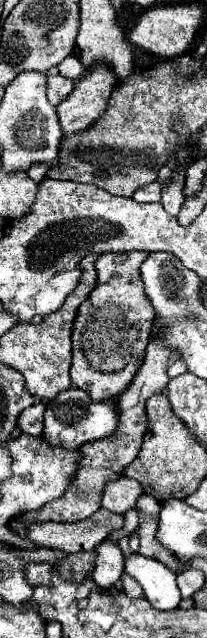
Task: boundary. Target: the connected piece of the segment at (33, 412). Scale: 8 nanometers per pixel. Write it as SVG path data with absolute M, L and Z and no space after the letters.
M38 401L32 407L28 407L26 411L22 411L20 417L18 417L20 431L26 433L26 435L32 435L32 437L40 437L40 433L44 429L44 425L42 425L42 421L44 421L44 409L46 409L44 403Z

